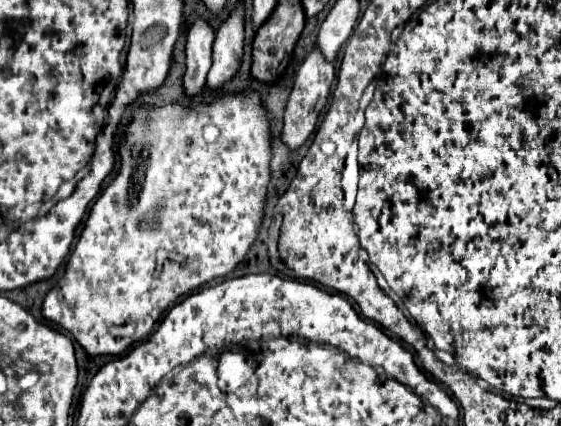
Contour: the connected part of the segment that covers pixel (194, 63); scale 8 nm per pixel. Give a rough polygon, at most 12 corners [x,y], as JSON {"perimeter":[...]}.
{"perimeter":[[203,17],[187,33],[185,87],[197,95],[215,31]]}

